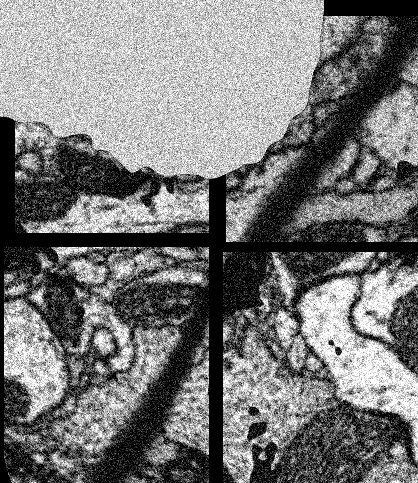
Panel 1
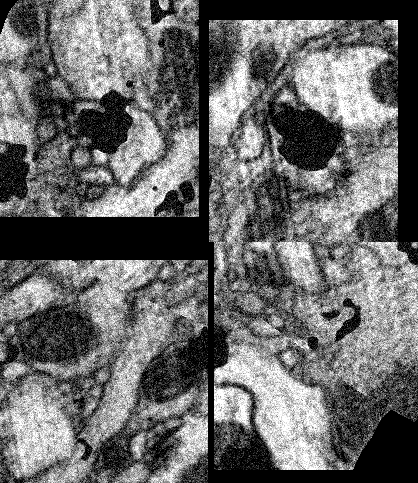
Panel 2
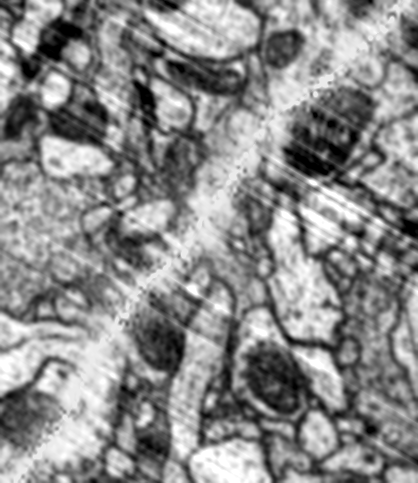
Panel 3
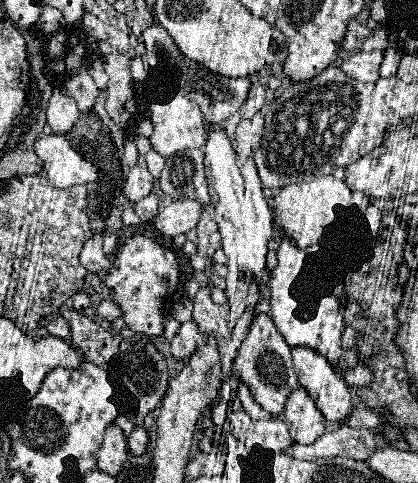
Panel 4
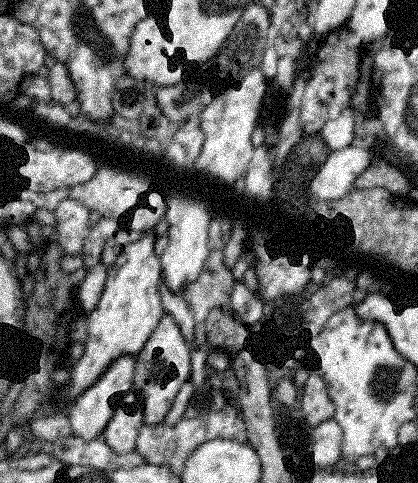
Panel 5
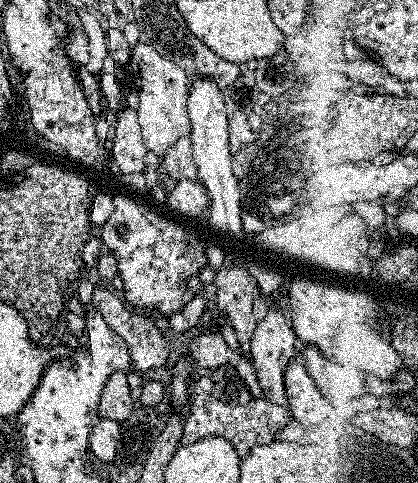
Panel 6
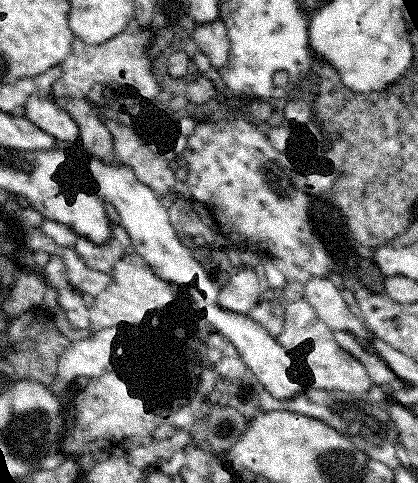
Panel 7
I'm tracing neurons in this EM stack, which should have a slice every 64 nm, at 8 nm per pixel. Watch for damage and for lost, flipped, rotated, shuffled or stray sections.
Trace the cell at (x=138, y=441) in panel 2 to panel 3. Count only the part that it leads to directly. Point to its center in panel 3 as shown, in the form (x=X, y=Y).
(x=147, y=411)

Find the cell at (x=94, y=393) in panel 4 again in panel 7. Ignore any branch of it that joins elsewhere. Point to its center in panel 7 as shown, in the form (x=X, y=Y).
(x=267, y=28)

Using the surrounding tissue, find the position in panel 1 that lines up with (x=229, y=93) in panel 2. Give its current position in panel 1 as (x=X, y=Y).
(x=60, y=223)

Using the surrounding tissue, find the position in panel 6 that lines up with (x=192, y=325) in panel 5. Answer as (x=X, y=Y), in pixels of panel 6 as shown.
(x=247, y=311)

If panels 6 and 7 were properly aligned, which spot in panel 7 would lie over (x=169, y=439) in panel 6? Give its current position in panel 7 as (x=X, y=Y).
(x=144, y=27)

